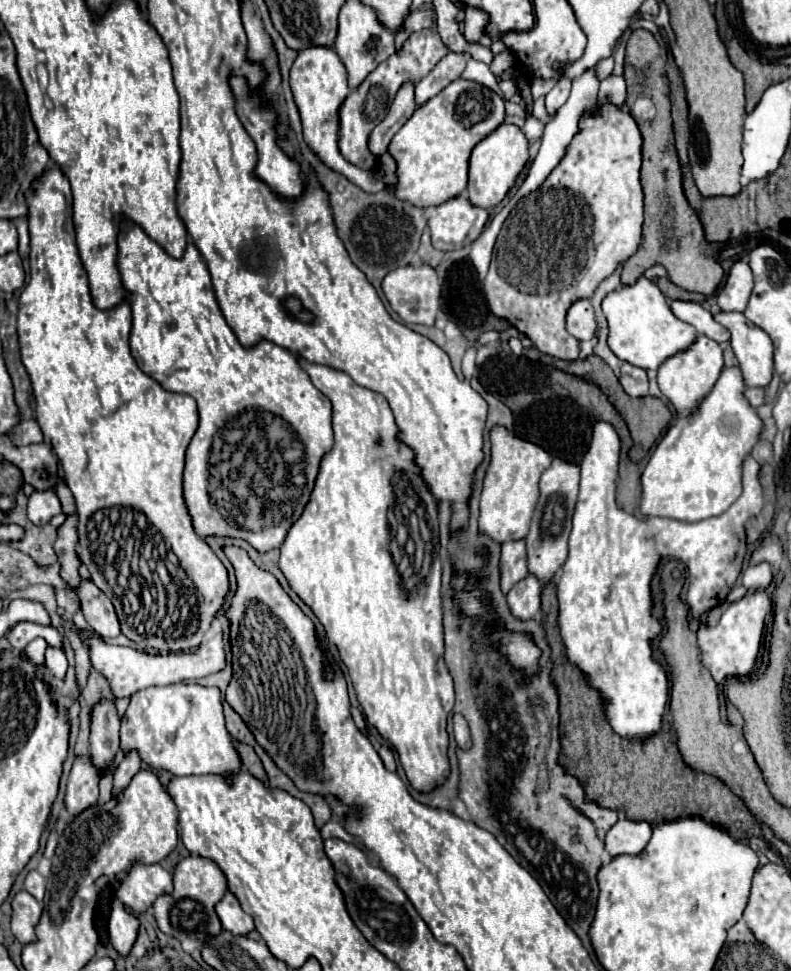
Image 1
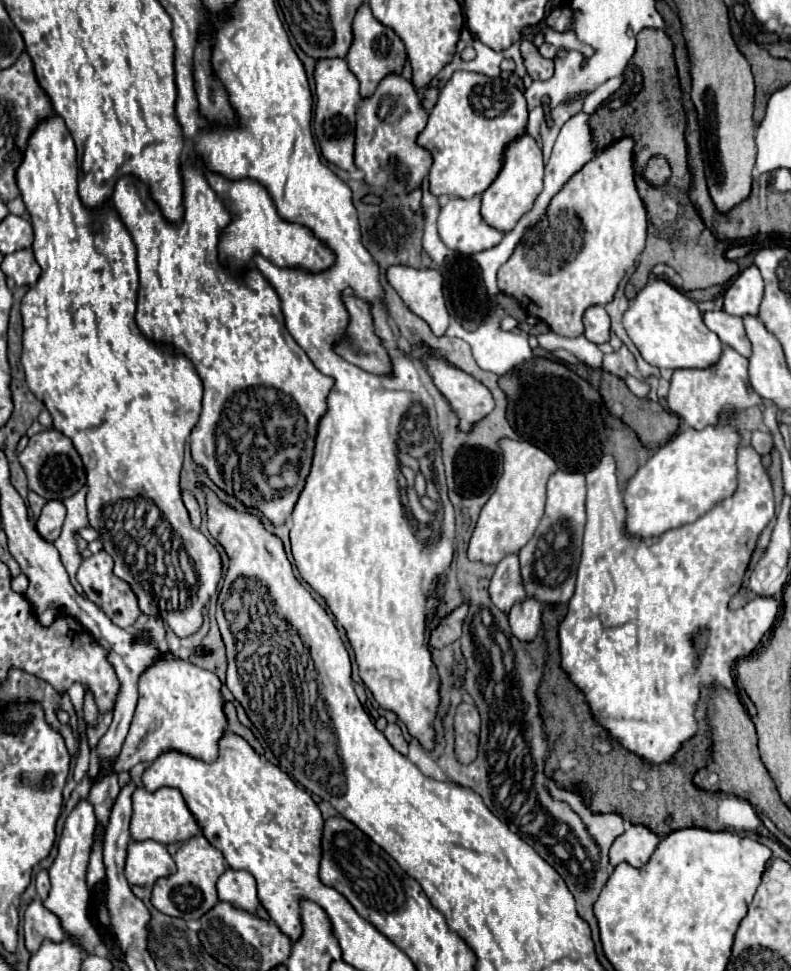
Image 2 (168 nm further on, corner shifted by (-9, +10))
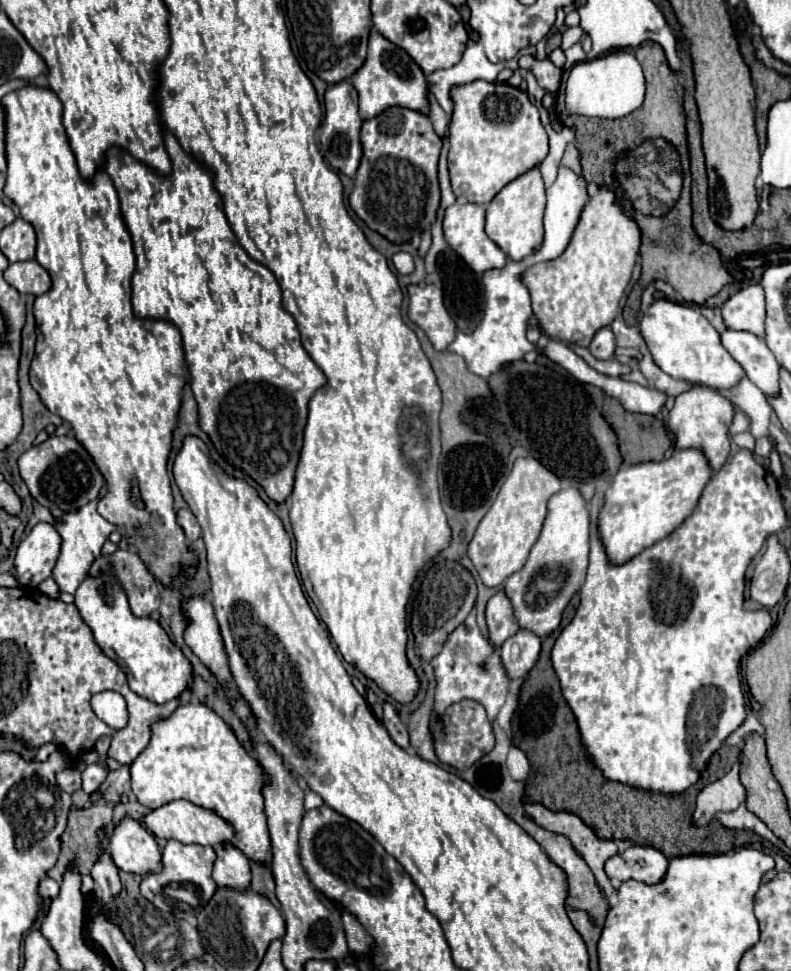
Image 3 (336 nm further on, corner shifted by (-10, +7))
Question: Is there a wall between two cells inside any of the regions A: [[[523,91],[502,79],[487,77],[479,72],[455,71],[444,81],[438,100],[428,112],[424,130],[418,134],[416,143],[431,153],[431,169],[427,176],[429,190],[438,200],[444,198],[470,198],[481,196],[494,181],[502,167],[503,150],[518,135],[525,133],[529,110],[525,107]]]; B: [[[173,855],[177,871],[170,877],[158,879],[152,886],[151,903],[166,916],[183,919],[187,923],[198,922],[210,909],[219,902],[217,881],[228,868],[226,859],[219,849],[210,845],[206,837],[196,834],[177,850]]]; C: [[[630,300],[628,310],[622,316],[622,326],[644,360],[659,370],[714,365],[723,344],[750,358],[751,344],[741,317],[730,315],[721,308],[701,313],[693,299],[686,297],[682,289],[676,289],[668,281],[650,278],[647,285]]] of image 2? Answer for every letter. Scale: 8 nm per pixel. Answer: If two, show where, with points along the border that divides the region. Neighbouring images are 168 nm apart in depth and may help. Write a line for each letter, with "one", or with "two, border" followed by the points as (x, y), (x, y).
A: one
B: one
C: two, border (702, 313), (703, 322), (723, 343)

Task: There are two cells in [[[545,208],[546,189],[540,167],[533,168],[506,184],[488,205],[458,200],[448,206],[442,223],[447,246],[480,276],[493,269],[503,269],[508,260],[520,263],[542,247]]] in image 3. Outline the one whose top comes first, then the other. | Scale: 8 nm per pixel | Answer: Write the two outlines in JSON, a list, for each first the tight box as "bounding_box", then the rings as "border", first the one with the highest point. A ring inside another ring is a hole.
[{"bounding_box":[485,167,546,263],"border":[[[540,167],[522,174],[506,184],[491,203],[486,205],[485,232],[500,251],[512,263],[520,263],[526,256],[539,251],[544,240],[544,210],[546,208],[546,189],[540,175]]]},{"bounding_box":[442,201,508,276],"border":[[[456,201],[448,206],[442,226],[449,250],[455,250],[455,256],[460,257],[469,268],[482,276],[483,273],[493,269],[503,269],[507,265],[508,258],[504,252],[496,247],[495,242],[485,232],[486,205],[471,204],[471,202]]]}]

